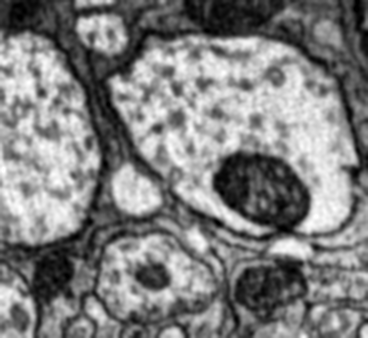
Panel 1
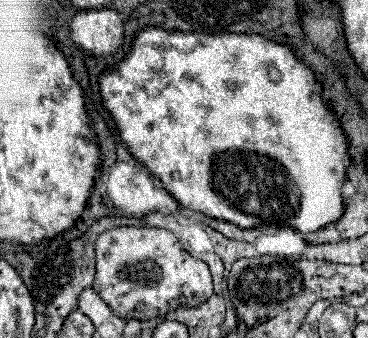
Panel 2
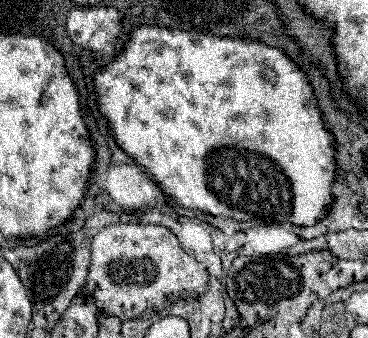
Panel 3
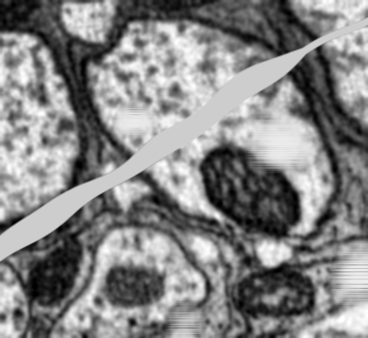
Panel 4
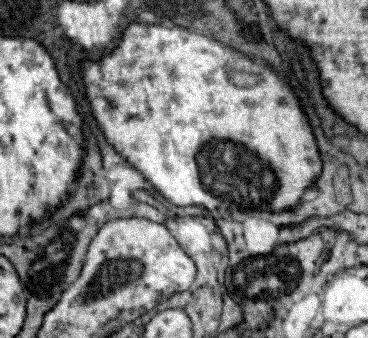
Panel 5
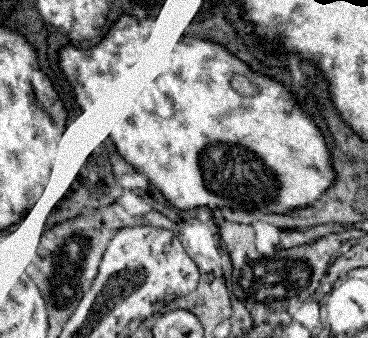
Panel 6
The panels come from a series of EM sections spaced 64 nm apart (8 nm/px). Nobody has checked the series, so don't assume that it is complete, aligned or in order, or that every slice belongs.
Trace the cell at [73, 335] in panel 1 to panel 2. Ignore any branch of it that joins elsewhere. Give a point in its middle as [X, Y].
[78, 331]

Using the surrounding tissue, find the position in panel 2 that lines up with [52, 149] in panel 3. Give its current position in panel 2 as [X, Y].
[52, 149]

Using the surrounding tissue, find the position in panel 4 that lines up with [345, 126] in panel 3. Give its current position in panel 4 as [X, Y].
[354, 140]

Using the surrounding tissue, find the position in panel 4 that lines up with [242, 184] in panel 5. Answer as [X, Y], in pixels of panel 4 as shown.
[252, 199]

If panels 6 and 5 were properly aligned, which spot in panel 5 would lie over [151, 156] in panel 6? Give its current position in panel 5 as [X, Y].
[140, 148]

